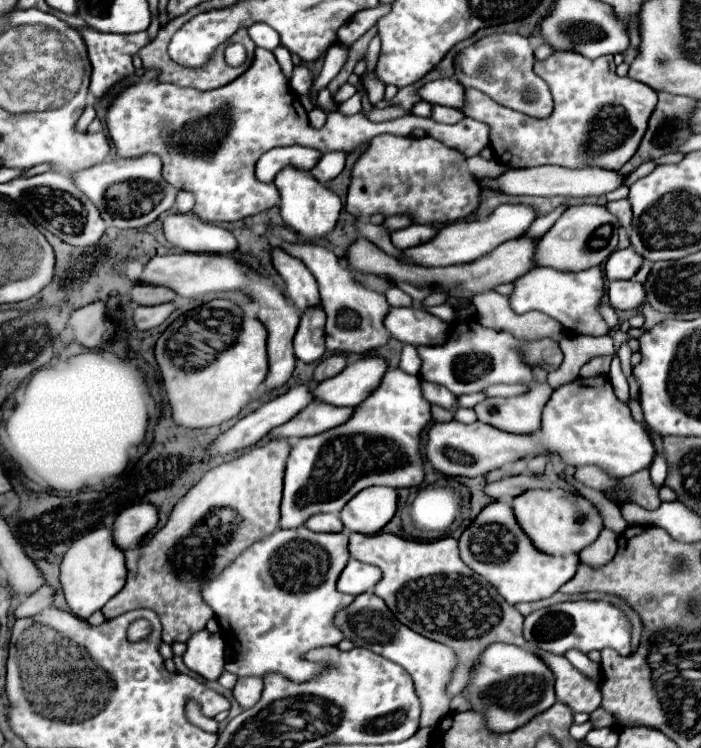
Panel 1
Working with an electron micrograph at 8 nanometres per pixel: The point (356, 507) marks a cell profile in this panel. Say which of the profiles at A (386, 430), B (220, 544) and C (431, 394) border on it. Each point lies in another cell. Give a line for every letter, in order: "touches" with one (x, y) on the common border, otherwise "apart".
A: touches (363, 490)
B: apart
C: apart

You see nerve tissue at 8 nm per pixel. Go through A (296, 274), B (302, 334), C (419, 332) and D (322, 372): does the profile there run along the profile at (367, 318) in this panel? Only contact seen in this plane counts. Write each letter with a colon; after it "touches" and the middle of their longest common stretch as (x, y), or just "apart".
A: touches (305, 265)
B: touches (324, 326)
C: touches (384, 323)
D: touches (339, 354)

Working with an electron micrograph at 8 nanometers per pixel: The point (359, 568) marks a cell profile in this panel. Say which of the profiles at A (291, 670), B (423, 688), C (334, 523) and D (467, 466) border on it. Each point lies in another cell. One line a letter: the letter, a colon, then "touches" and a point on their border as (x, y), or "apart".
A: touches (337, 580)
B: touches (363, 592)
C: apart
D: apart

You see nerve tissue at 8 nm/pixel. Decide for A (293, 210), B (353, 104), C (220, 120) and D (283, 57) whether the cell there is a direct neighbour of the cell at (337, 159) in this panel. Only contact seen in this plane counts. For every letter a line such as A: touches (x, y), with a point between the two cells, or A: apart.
A: touches (317, 179)
B: apart
C: touches (335, 150)
D: apart

